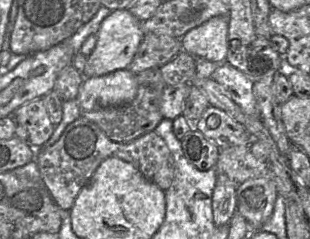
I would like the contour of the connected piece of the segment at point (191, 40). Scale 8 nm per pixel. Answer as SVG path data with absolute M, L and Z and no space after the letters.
M216 16L181 38L183 49L194 57L222 64L228 51L229 16Z

